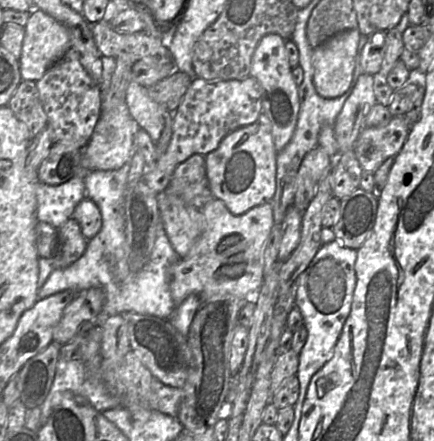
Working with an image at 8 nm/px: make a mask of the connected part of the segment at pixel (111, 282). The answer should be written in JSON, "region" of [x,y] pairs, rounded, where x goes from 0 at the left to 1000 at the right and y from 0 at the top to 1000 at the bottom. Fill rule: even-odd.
{"region":[[[300,365],[270,385],[214,385],[196,399],[198,444],[226,467],[235,492],[235,515],[214,540],[203,544],[196,571],[177,592],[147,610],[120,615],[101,646],[88,658],[88,678],[150,658],[180,667],[224,651],[235,655],[242,669],[240,694],[224,717],[224,726],[235,726],[237,735],[251,717],[295,705],[392,723],[406,692],[394,671],[389,612],[415,585],[394,560],[371,499],[341,596],[316,619],[297,610],[286,481],[286,438],[297,385]]]}

